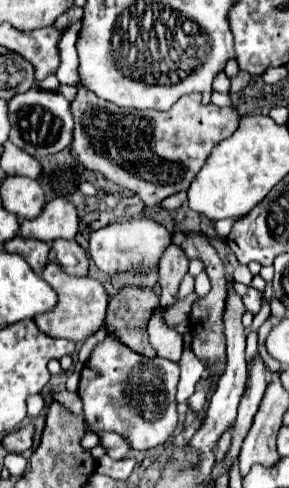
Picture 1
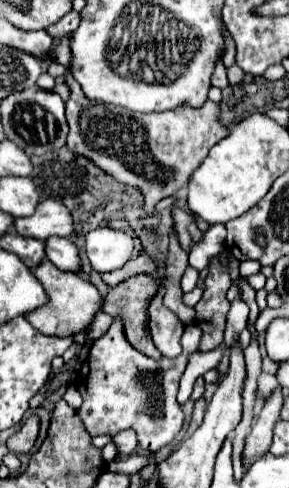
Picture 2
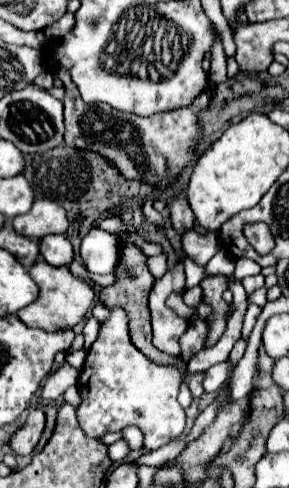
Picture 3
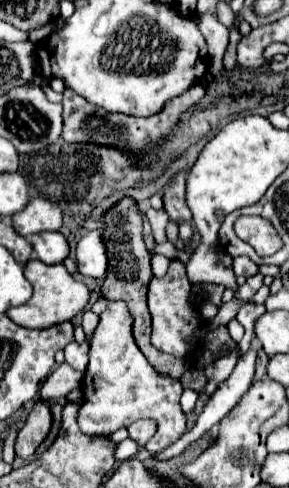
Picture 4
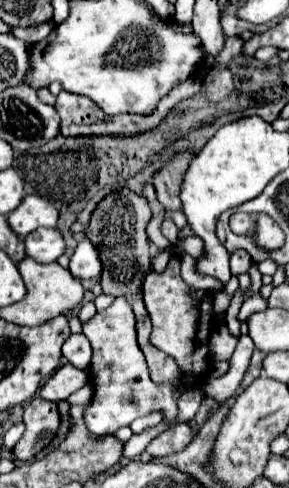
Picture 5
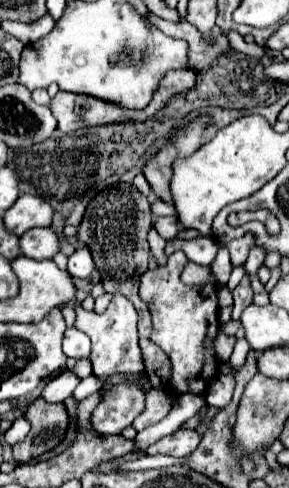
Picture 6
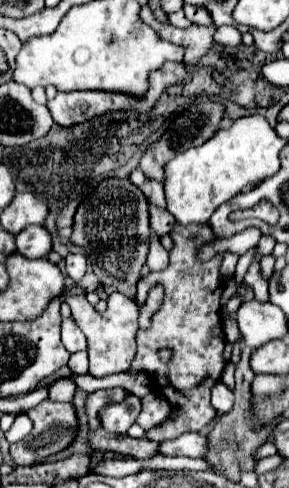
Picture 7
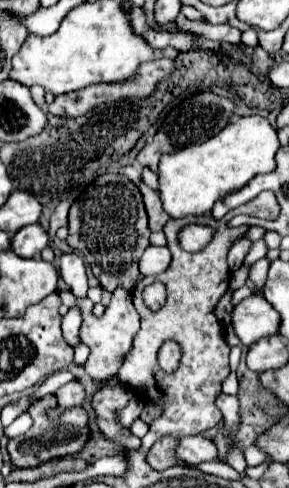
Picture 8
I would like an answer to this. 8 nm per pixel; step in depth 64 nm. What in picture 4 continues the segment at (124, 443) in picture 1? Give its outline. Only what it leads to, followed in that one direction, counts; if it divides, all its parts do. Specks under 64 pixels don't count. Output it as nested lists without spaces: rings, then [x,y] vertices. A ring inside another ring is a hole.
[[[138,420],[128,426],[128,432],[130,438],[134,438],[136,442],[140,442],[140,446],[144,446],[150,440],[150,436],[156,432],[156,420]]]

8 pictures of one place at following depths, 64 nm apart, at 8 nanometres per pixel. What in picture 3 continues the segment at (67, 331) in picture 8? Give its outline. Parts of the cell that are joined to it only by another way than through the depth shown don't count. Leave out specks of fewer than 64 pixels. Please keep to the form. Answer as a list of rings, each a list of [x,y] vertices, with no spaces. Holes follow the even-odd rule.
[[[84,348],[82,350],[72,350],[72,352],[66,354],[66,362],[72,364],[74,368],[78,368],[78,370],[84,366],[84,360],[86,360],[86,350]]]

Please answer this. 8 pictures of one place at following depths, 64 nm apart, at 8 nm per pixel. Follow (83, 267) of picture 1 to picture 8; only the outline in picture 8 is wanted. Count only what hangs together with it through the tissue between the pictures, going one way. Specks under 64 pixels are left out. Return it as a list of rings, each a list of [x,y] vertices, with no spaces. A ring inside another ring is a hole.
[[[38,224],[20,228],[12,236],[12,250],[22,258],[34,258],[48,246],[48,234]]]

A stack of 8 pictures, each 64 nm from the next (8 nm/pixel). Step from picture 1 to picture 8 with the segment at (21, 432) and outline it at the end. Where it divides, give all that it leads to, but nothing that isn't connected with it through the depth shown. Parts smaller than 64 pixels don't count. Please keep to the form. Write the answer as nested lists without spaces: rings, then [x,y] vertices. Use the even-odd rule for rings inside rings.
[[[44,396],[42,400],[32,404],[28,408],[28,412],[34,420],[32,428],[24,436],[8,440],[8,454],[10,454],[10,460],[16,468],[34,468],[34,466],[48,462],[48,460],[54,460],[54,458],[76,456],[88,444],[90,426],[88,426],[88,412],[84,408],[70,408],[64,412],[64,416],[60,420],[48,420],[46,410],[50,410],[50,408],[56,408],[54,396]],[[78,430],[80,430],[80,438],[78,438]]]

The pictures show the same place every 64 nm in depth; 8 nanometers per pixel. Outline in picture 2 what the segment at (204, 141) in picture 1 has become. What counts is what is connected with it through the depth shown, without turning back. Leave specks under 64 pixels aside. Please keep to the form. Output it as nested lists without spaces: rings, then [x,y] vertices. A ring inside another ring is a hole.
[[[53,62],[47,72],[53,77],[64,76],[70,88],[70,98],[66,102],[66,120],[70,126],[66,142],[68,148],[74,154],[94,160],[94,164],[108,172],[114,180],[138,186],[144,192],[144,210],[148,214],[154,212],[156,202],[186,186],[208,150],[228,134],[228,130],[218,122],[220,108],[212,100],[206,100],[200,108],[140,114],[120,106],[106,106],[88,100],[80,84],[67,73],[65,66],[57,62]]]

